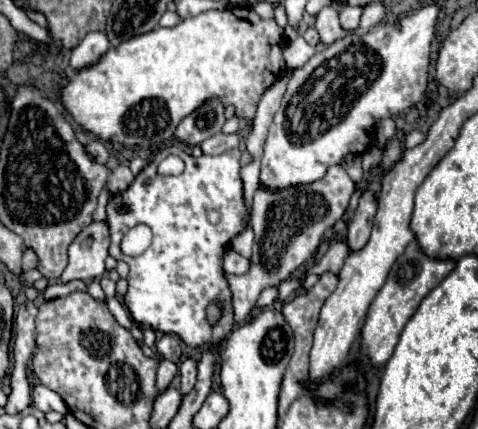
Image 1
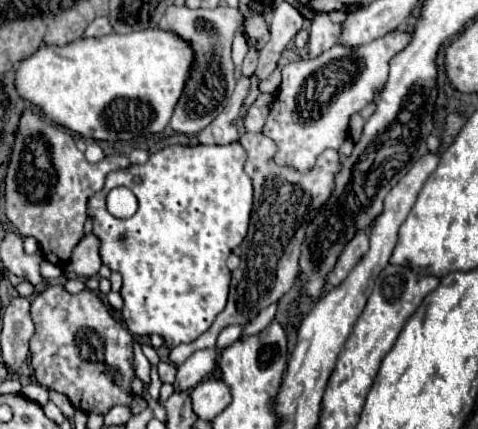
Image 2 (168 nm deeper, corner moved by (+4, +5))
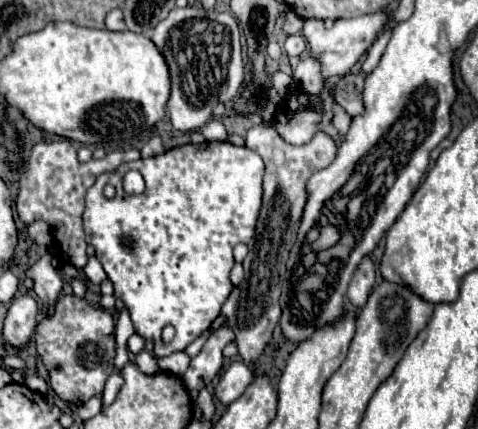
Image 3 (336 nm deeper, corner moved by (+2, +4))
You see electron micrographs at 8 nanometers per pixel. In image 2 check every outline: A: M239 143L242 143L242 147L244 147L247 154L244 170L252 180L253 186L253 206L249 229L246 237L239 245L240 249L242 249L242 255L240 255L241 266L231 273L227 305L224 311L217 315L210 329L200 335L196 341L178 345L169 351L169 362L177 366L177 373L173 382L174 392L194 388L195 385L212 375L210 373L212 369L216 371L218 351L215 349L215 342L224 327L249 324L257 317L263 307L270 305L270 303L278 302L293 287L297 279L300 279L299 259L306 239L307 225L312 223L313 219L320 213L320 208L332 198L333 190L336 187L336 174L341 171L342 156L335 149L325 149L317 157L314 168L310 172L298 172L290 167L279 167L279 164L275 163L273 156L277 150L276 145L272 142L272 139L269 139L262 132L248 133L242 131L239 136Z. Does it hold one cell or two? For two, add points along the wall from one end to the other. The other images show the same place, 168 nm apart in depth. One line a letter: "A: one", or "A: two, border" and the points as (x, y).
A: two, border (214, 348), (208, 347), (196, 350), (177, 366)

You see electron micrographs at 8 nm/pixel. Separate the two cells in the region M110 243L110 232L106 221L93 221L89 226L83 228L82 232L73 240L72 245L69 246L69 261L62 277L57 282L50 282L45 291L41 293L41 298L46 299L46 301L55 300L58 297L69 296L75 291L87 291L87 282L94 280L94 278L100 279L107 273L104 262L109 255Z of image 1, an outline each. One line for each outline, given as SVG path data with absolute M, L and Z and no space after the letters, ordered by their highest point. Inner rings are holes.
M106 221L91 222L69 246L69 261L60 282L100 279L107 273L105 260L109 255L110 232Z
M71 280L71 282L50 282L45 291L41 293L41 298L48 300L55 300L56 298L69 296L71 293L87 291L87 282L82 280Z

